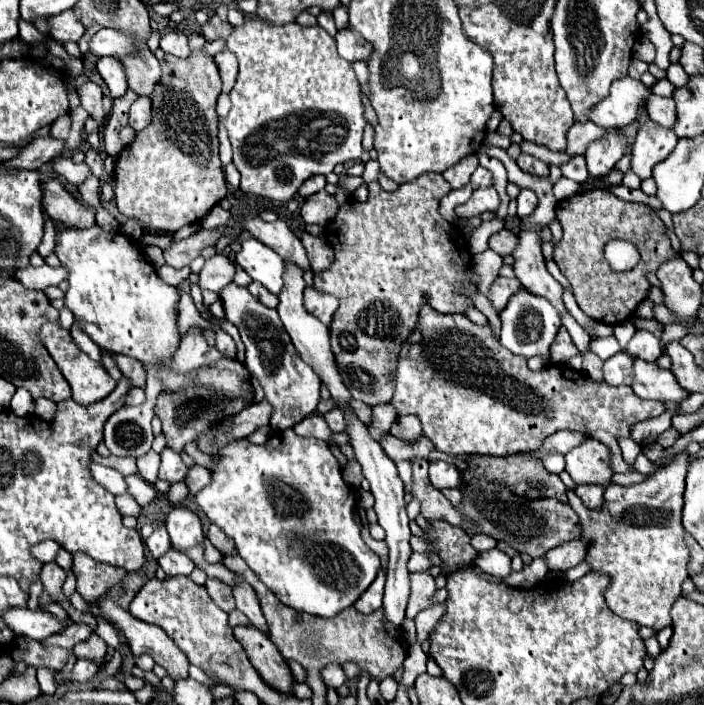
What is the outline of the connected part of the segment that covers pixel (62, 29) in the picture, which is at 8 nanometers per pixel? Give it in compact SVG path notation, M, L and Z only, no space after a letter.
M62 11L58 15L48 17L48 25L50 25L48 35L60 43L78 41L84 35L84 27L78 23L72 11Z

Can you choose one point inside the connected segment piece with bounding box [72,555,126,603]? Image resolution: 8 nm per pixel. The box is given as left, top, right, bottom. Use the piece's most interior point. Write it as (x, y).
(94, 579)

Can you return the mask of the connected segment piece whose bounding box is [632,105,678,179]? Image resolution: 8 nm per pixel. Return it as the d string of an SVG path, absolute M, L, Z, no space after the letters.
M644 105L638 113L638 135L636 143L632 145L632 171L640 179L652 177L652 167L664 161L676 147L678 137L672 129L664 129L654 123L648 115Z

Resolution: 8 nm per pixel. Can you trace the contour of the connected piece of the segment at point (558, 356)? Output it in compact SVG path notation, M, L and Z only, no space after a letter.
M562 325L552 347L550 347L550 357L552 357L552 363L558 363L558 365L564 365L568 363L570 357L578 355L580 351L576 349L576 345L572 343L570 339L570 334L566 331L566 328Z

